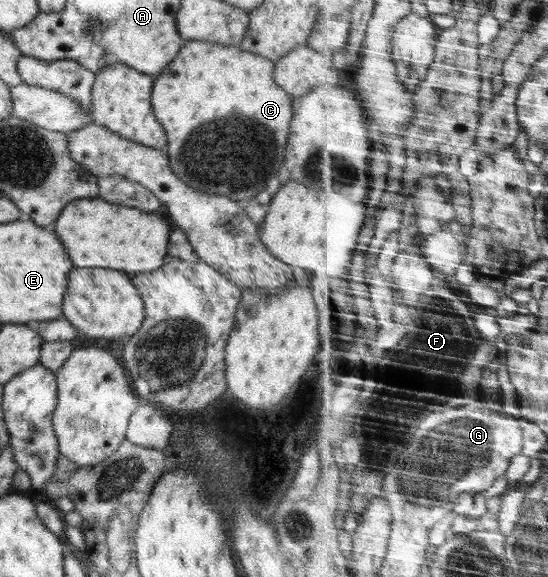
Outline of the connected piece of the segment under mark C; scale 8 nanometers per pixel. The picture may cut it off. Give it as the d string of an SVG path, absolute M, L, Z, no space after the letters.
M203 40L185 41L165 70L153 80L152 110L166 131L165 153L172 172L186 184L206 194L247 203L266 189L267 181L285 161L293 100L274 81L272 61L239 47Z

